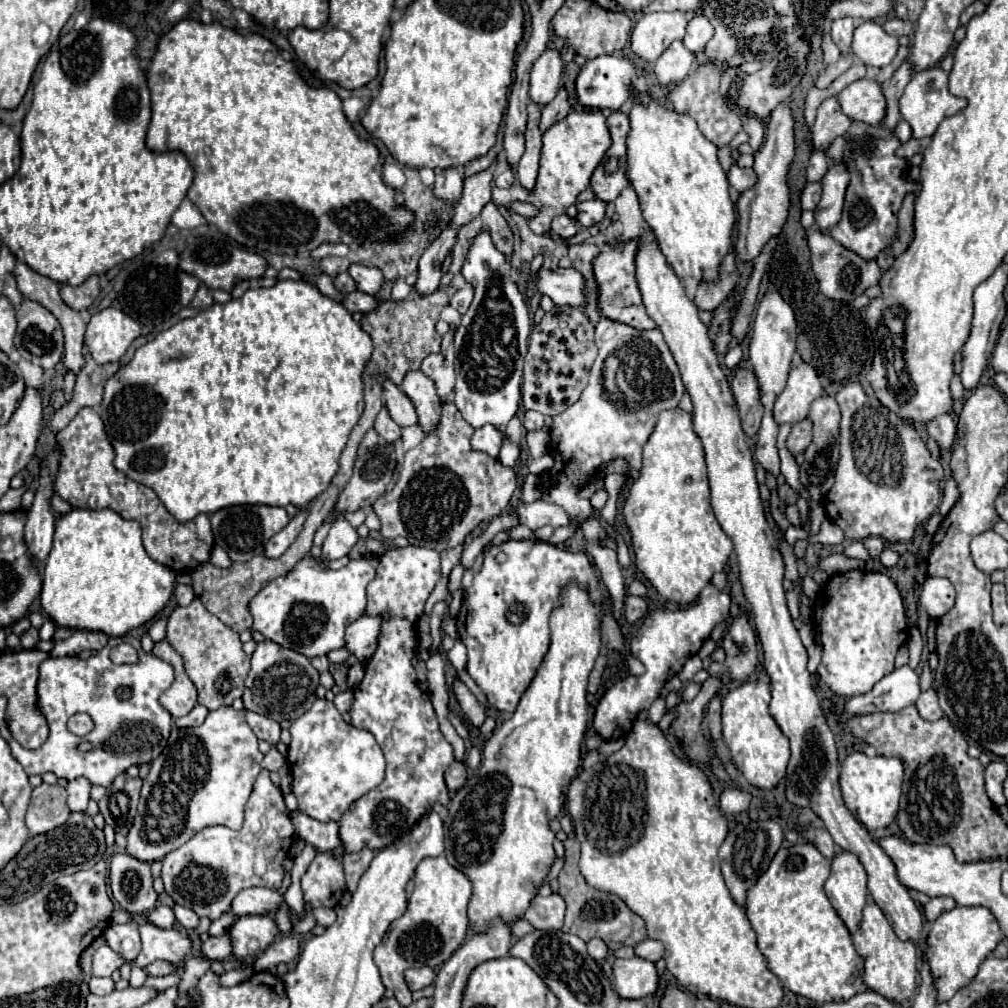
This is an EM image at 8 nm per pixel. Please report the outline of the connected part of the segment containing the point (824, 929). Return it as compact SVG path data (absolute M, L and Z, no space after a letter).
M796 844L792 848L780 848L768 870L748 892L746 916L758 934L758 946L768 958L770 970L792 992L812 1002L844 1002L858 992L870 990L862 982L860 968L864 968L862 956L856 952L850 932L838 912L832 908L824 894L824 882L830 876L830 860L826 860L812 844Z

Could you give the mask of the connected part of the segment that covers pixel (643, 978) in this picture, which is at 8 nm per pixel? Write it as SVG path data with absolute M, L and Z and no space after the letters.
M644 958L614 962L614 988L620 998L646 998L658 992L656 966Z

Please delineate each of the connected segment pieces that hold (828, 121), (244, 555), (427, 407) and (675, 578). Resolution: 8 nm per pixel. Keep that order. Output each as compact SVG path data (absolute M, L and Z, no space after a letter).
M830 96L826 98L820 106L818 106L818 116L816 122L812 126L812 140L814 140L814 148L826 152L830 142L842 134L846 134L846 130L850 128L852 118L846 116L840 108L838 96Z
M248 504L248 506L230 506L214 512L210 516L214 544L224 548L234 562L248 562L250 558L262 554L266 542L280 532L288 524L288 514L284 508L278 506L262 506L262 504Z
M410 370L410 372L406 372L400 388L414 402L416 412L418 412L418 424L422 426L422 430L434 432L440 422L442 400L436 394L436 386L434 386L432 378L422 374L422 370Z
M674 408L660 414L660 420L644 446L644 462L640 478L634 480L628 498L624 502L624 516L632 532L632 548L636 552L638 570L666 600L682 606L692 604L698 598L700 590L712 580L712 576L724 570L734 550L734 544L724 534L712 512L702 440L694 434L692 416L688 412Z

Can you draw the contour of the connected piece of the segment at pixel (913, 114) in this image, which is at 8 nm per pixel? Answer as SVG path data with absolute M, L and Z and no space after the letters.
M932 66L932 68L916 72L914 78L910 80L910 84L906 86L902 98L900 98L900 114L912 126L914 138L932 136L934 130L940 126L940 122L944 118L954 116L964 106L966 106L964 98L956 98L956 96L950 94L950 90L948 90L948 72L942 70L940 66Z

